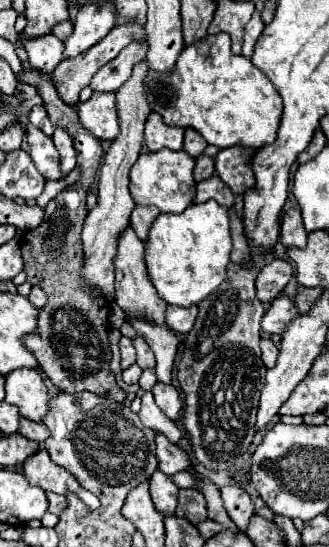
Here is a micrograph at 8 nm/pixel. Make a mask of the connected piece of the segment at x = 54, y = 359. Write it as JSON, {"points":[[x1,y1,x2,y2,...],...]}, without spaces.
{"points":[[25,70,21,76,17,76,19,82,37,86,45,108,49,112,49,118,53,124,61,124,71,132,73,146,77,152,77,164,81,166,83,176,73,186,59,192,45,208,45,220,35,228,23,234,21,238,21,254,29,284,37,284,47,292,47,304,39,310,39,328,37,336,27,336,25,346,35,354,39,366,45,370,49,380,67,394,77,394,83,390,95,392,99,396,113,398,117,402,123,402,127,394,119,388,115,382,113,372,109,370,109,302,103,296,93,296,85,284,81,284,81,228,87,218,87,206,85,206,85,194,89,186,95,182,95,172,101,168,101,160,105,156,105,150,101,146,101,140,97,140,91,132,85,132,81,128,81,122,77,120,77,112,71,110,53,88,53,82,47,78,47,74,41,74,37,70]]}

